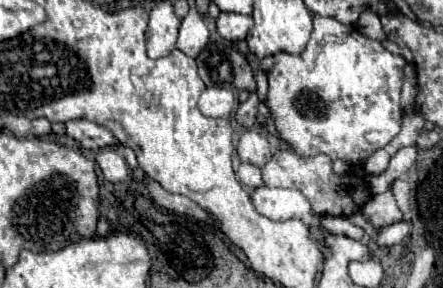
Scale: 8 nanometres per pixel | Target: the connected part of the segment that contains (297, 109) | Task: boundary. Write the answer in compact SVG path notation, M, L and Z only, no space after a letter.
M315 16L307 48L301 54L275 54L275 66L269 70L267 106L279 136L301 158L325 154L331 160L339 158L349 164L365 162L375 150L385 148L401 130L403 110L399 106L399 96L403 68L405 58L385 50L379 40L365 38L355 30L355 26L345 26L335 18Z

